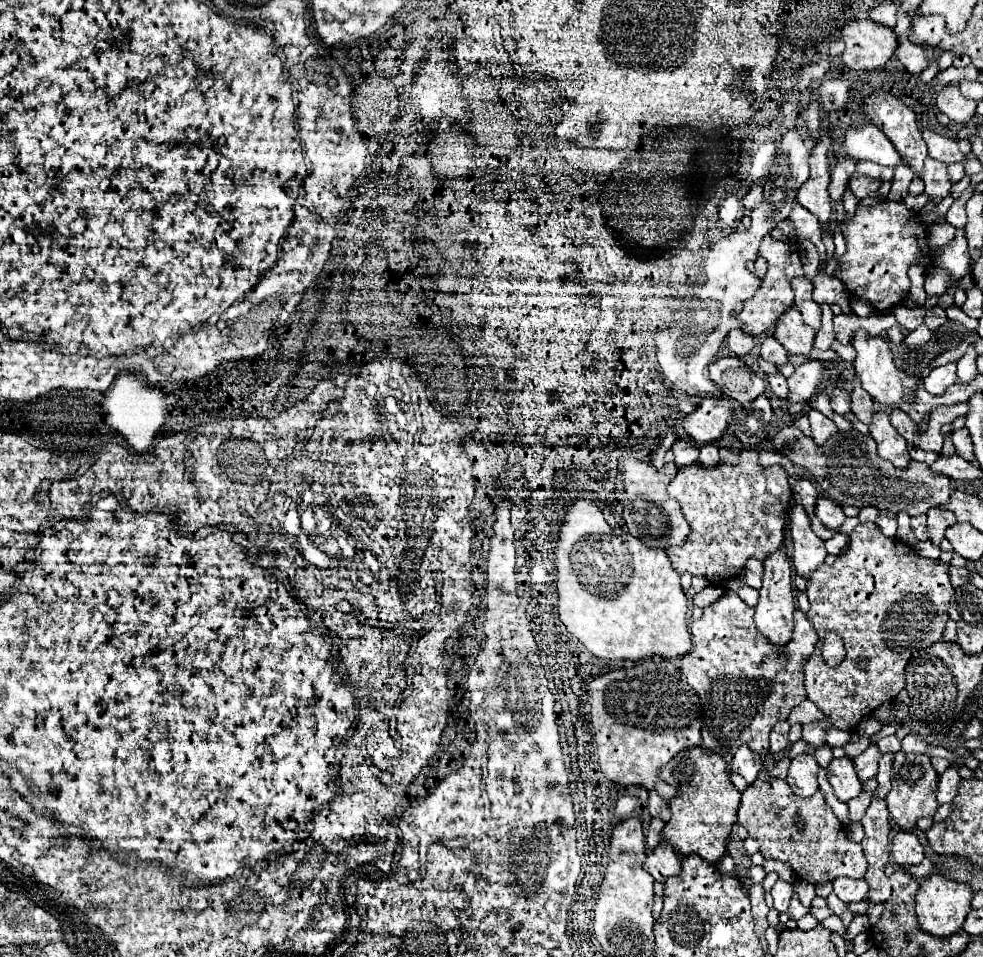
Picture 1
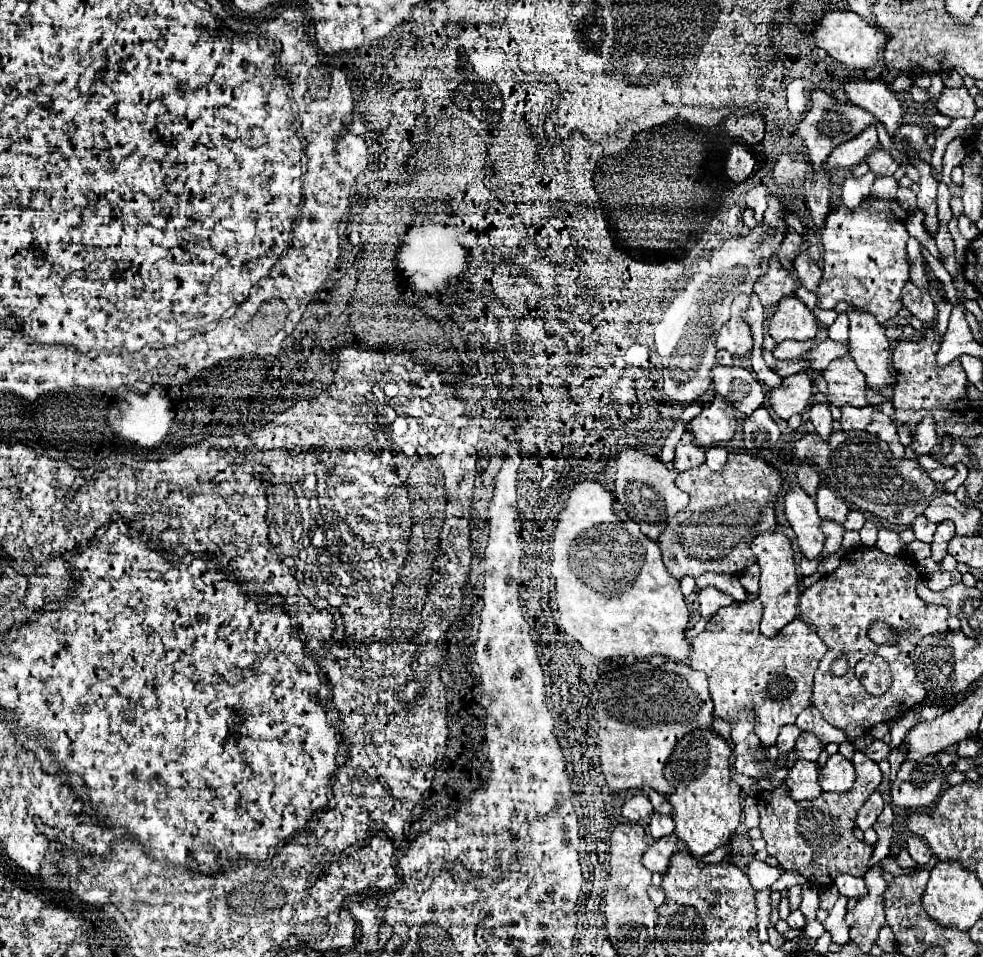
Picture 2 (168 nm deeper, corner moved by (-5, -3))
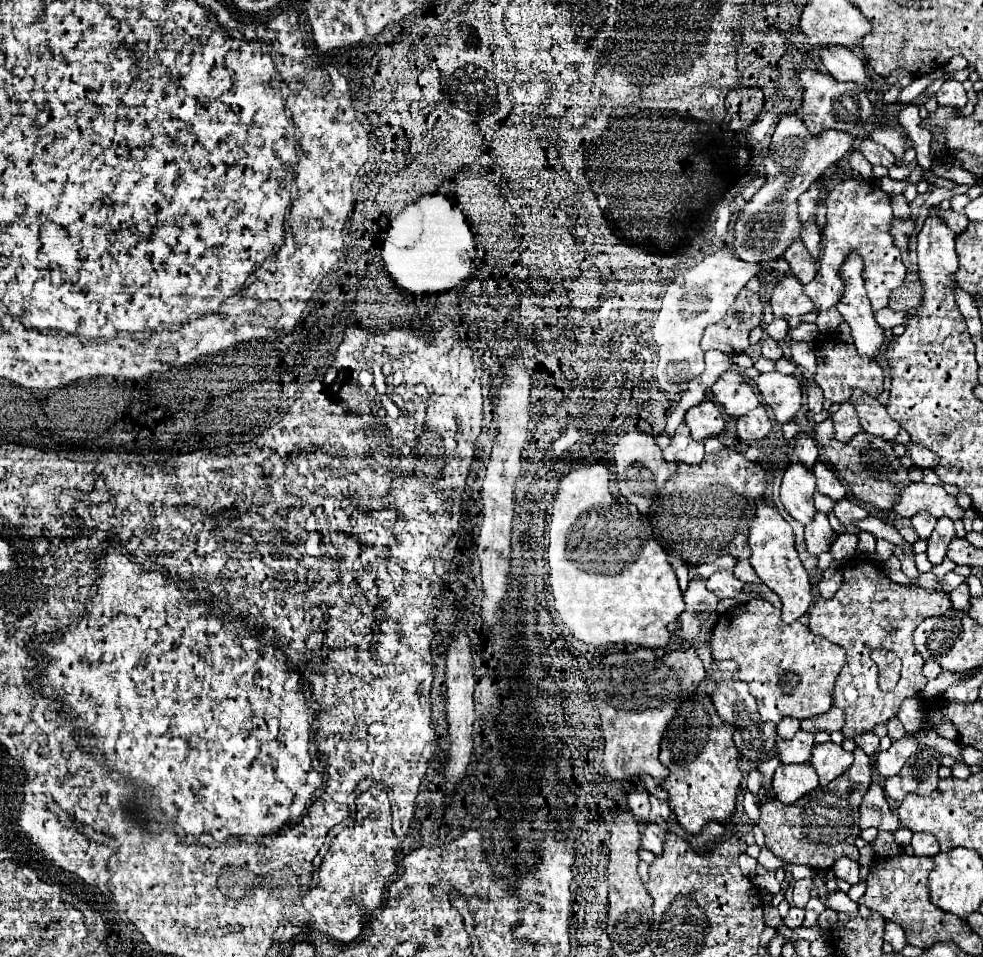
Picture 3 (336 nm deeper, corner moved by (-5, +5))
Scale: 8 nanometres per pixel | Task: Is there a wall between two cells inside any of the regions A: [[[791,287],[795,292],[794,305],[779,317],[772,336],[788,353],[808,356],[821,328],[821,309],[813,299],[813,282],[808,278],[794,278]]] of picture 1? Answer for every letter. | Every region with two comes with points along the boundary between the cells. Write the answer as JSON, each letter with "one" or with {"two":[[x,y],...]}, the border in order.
{"A":{"two":[[794,304],[803,320],[816,331]]}}

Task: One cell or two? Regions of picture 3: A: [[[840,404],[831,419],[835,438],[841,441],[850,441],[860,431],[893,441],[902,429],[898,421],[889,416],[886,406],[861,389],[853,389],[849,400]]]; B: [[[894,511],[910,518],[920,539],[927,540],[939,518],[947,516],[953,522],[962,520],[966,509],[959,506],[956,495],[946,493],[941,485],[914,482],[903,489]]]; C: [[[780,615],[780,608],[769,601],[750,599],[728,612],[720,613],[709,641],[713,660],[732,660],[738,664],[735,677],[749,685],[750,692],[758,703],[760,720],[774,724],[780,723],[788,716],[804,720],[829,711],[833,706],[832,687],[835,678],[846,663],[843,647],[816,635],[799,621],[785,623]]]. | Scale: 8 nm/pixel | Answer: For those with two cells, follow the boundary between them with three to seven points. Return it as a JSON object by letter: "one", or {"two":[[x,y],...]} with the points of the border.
{"A":{"two":[[849,400],[859,419],[862,430]]},"B":{"two":[[909,517],[918,512],[925,511],[937,519]]},"C":"one"}

